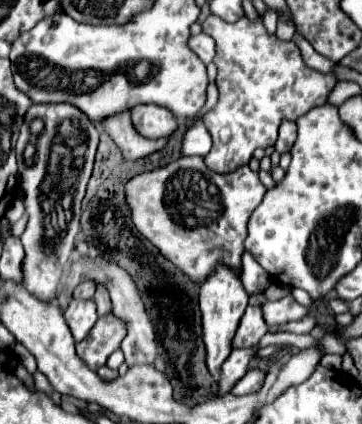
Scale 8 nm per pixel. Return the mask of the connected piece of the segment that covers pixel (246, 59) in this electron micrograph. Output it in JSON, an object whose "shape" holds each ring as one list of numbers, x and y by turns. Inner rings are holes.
{"shape":[[207,16,201,30,215,40,215,66,219,102,203,116,203,124,213,136,213,148,203,156,205,166,219,174,247,164,255,148,269,148,277,140,277,130,283,120,295,122,313,106,327,102,337,80,331,74,321,74,309,68,295,42,283,42,271,36,263,26,263,16,249,20,247,16,229,24,221,18]]}

